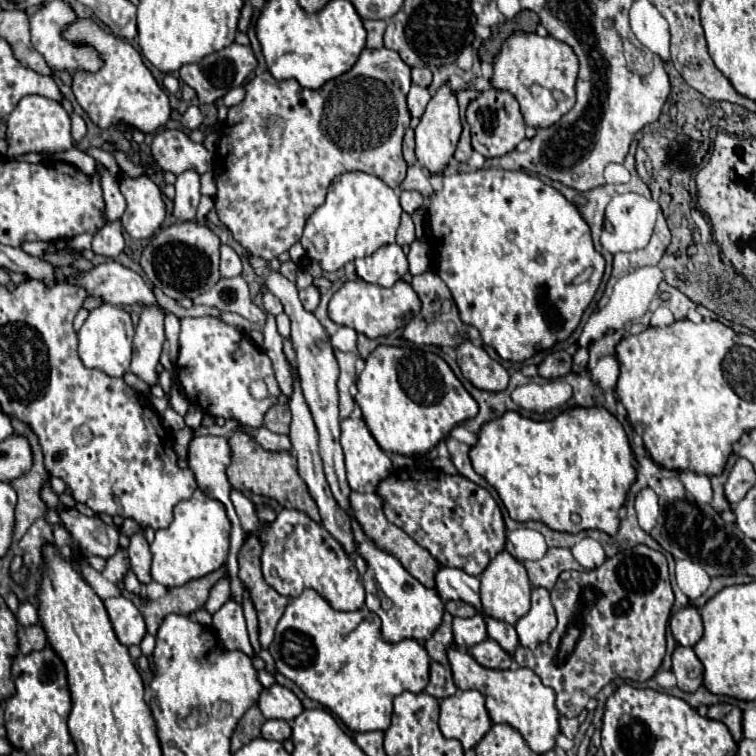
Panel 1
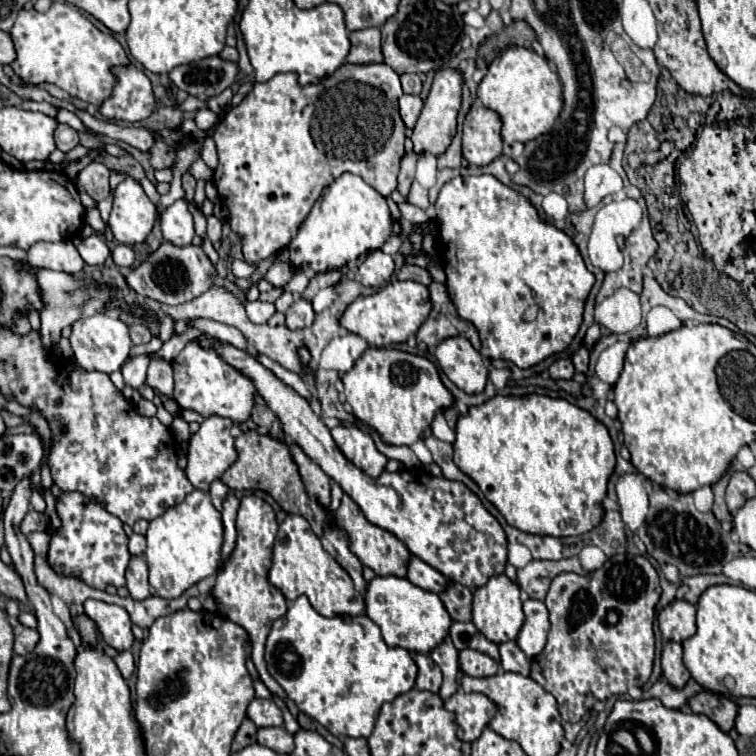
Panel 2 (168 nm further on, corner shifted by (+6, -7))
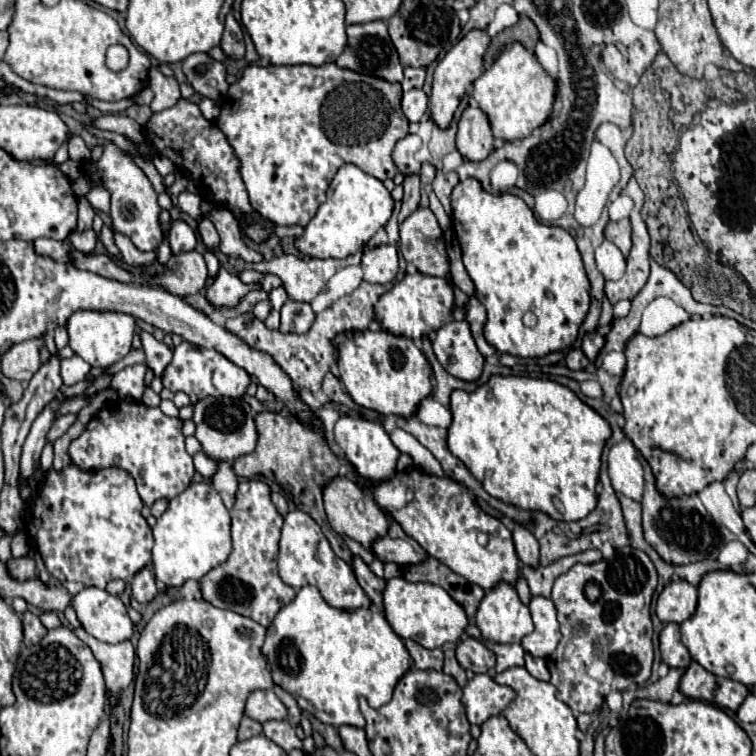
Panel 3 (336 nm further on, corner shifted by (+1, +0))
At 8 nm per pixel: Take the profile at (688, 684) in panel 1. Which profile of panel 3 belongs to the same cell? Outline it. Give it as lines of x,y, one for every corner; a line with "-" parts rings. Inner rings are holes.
669,623
663,627
661,635
659,635
659,649
661,649
661,657
669,667
681,667
687,669
691,665
691,655
685,649
685,645
681,643
681,633
679,633
679,625

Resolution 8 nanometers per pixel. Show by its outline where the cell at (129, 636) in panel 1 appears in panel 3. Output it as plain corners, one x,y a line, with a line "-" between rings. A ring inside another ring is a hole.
85,587
75,595
73,609
83,623
83,629
99,641
121,643
133,637
135,627
127,615
127,607
105,589

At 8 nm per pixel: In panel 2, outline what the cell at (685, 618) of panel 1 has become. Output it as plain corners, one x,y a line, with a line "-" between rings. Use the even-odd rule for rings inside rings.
674,600
660,610
658,626
666,640
684,642
696,634
696,608
686,600

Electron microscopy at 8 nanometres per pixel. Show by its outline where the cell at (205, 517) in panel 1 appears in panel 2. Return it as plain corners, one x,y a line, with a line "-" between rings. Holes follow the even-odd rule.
194,490
180,504
168,508
162,516
150,522
146,540
150,586
162,598
178,598
186,588
216,574
222,560
220,552
224,542
224,526
220,512
212,506
210,494
204,490

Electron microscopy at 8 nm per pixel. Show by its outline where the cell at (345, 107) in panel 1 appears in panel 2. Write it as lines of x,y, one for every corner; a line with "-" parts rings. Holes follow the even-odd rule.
342,64
332,76
316,84
300,86
294,72
276,74
268,82
254,82
244,100
220,118
214,130
218,166
212,180
218,188
218,196
228,208
228,224
242,236
242,252
248,262
266,260
286,248
322,190
344,172
360,176
382,196
390,196
392,190
396,190
396,176
406,140
406,128
398,114
400,96
400,78
390,66

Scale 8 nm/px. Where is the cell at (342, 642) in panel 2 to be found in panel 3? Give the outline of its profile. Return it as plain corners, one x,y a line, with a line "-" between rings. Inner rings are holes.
311,585
301,587
297,597
277,613
267,629
263,655
267,657
273,681
289,691
305,713
311,713
321,723
333,727
365,727
363,713
359,711
359,697
365,697
373,709
379,709
391,701
395,685
411,669
411,655
407,655
403,639
389,627
383,611
373,607
355,611
335,609
327,605
321,593

